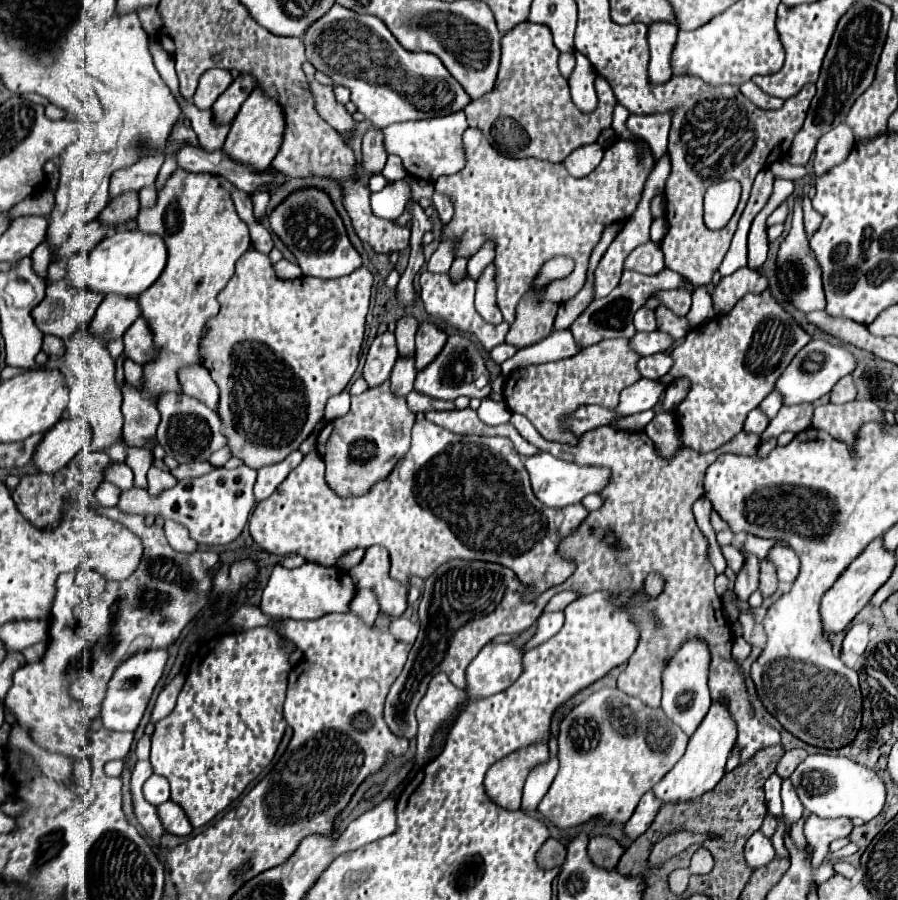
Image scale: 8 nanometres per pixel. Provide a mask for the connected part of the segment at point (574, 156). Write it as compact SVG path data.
M590 143L590 145L582 145L578 149L574 149L566 159L564 159L564 167L568 169L568 173L572 177L586 177L592 169L596 169L596 165L602 161L604 149L598 143Z

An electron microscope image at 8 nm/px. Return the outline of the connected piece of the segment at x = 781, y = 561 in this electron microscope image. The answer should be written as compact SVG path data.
M776 543L768 557L766 557L770 563L774 563L776 567L776 573L778 573L778 581L788 581L792 583L798 575L798 569L800 569L800 561L798 561L798 555L784 543Z

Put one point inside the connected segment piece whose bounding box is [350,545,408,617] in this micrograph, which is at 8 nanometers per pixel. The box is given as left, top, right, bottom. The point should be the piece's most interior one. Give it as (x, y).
(372, 572)

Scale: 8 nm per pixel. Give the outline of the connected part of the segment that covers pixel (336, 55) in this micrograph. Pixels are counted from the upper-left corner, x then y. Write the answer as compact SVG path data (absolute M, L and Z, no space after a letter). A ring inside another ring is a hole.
M332 5L326 15L316 19L306 33L302 33L302 39L306 43L306 59L316 71L348 87L352 91L352 103L378 129L392 123L454 113L470 103L466 91L450 77L436 55L404 49L378 17Z

